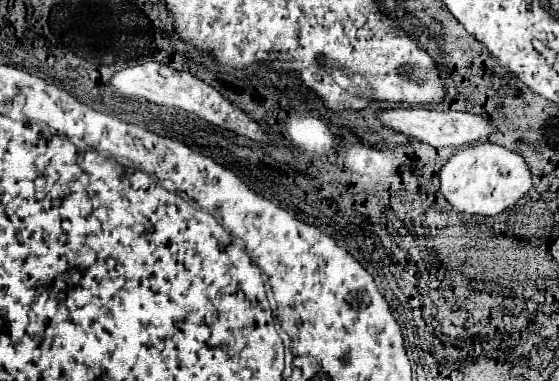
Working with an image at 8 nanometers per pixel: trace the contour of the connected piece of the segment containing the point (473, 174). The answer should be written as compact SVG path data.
M475 143L467 149L453 153L439 171L441 193L445 199L469 215L499 215L513 207L531 187L531 171L525 159L501 145Z

